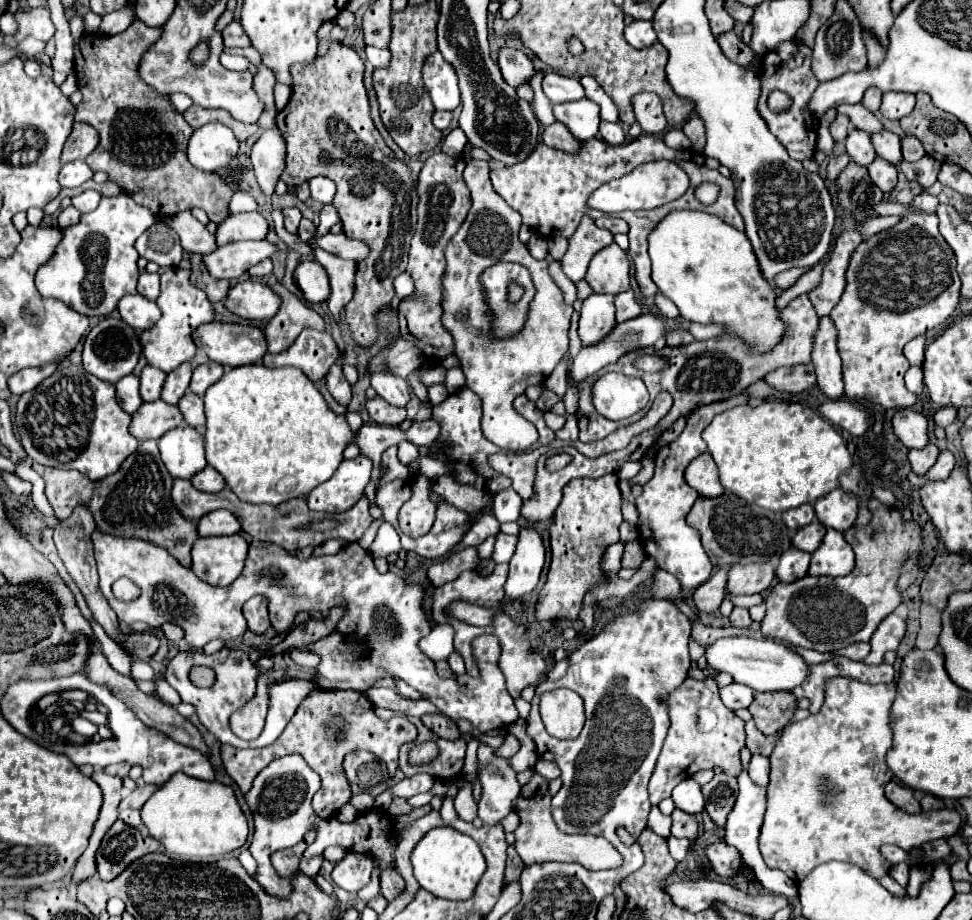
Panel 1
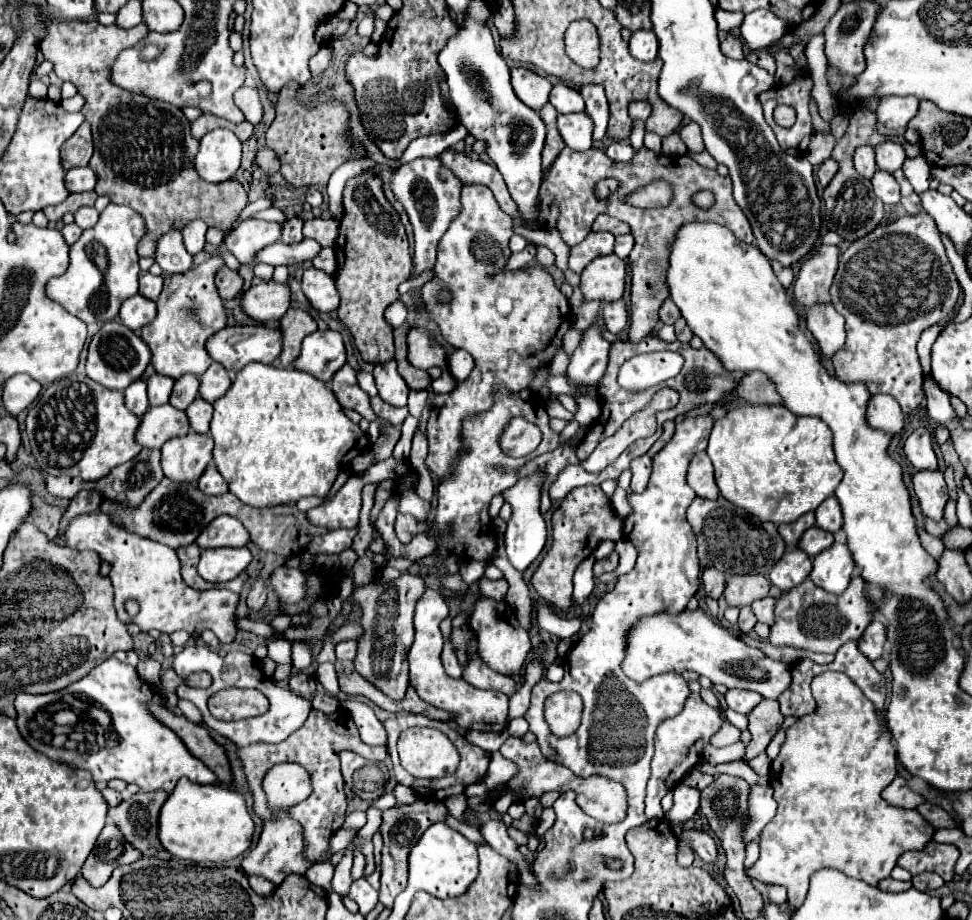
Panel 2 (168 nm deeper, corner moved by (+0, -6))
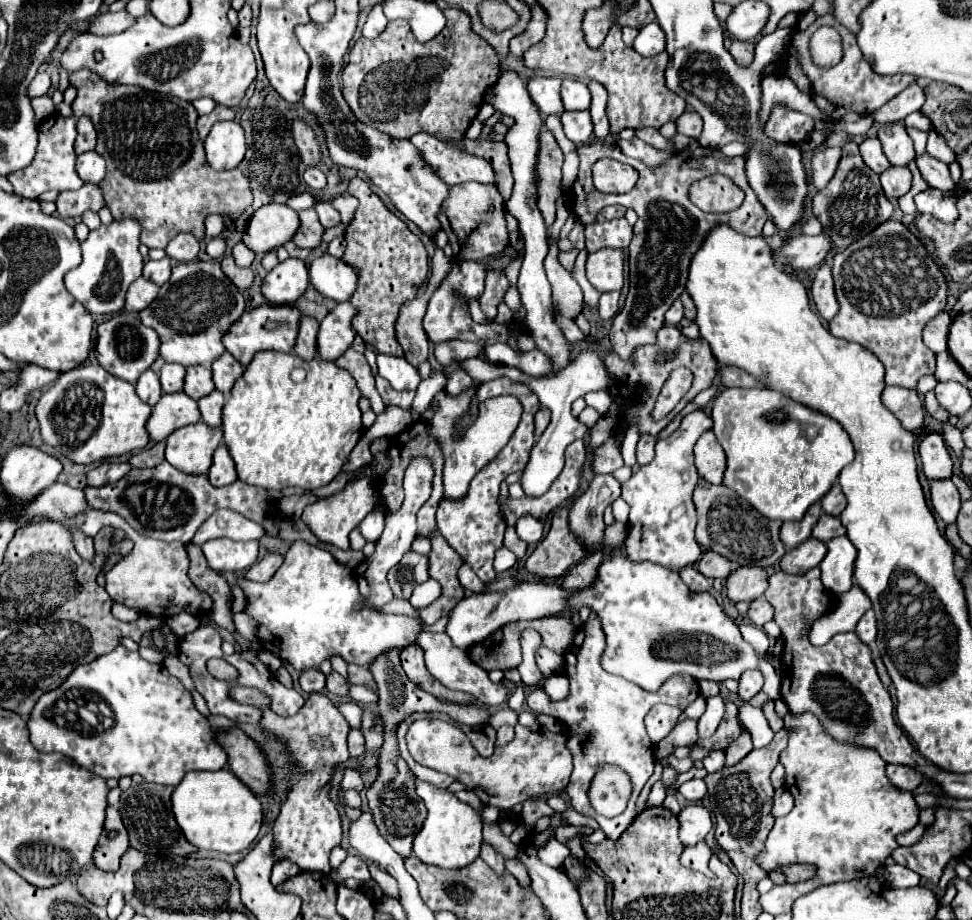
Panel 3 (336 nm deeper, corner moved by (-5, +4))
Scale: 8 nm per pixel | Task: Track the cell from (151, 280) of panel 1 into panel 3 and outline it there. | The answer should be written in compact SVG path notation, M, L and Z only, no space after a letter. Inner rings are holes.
M165 256L163 260L147 260L143 266L143 276L153 280L155 284L165 284L171 276L171 260Z

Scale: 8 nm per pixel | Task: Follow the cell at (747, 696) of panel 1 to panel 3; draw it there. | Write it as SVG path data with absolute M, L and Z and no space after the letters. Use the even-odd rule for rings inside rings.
M747 670L747 672L743 672L743 676L739 680L739 696L745 702L751 700L751 696L755 696L761 688L763 688L763 676L761 676L759 670Z

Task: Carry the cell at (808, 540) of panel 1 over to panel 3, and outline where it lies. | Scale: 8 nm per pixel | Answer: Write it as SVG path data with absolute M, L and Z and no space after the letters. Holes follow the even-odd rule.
M823 514L821 520L813 528L813 538L823 540L823 542L829 542L831 538L843 536L843 534L845 534L845 528L843 528L841 520L837 516L829 516L829 514Z

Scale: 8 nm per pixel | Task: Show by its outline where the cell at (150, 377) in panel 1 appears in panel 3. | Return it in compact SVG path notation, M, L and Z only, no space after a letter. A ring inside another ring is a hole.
M165 364L161 368L161 386L163 392L179 392L185 382L185 366L181 364Z

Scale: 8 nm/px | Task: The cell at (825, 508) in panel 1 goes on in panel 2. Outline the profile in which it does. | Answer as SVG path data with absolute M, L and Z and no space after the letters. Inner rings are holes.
M834 496L826 498L818 508L816 508L816 526L820 526L822 530L826 532L838 532L844 524L844 518L842 518L842 510L840 510L840 504Z

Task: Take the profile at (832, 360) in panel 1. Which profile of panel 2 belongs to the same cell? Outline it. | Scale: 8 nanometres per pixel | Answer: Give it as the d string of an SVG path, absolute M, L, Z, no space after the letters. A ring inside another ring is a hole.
M814 306L814 308L808 308L806 324L818 342L820 354L832 360L834 354L846 342L844 318L834 310L834 306Z

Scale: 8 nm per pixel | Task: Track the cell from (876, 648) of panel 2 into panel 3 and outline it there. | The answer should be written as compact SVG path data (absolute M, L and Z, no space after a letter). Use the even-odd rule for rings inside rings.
M867 610L867 612L863 614L863 618L859 620L859 624L857 624L857 628L855 628L855 634L857 634L859 640L865 642L865 644L871 644L871 642L875 640L875 636L877 636L877 626L875 626L873 610Z

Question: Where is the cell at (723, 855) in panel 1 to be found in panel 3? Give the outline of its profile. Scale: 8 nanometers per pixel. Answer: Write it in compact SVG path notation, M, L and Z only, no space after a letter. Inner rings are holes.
M689 804L679 812L679 838L685 846L693 846L699 840L703 840L707 836L707 832L713 828L713 820L711 814L707 812L707 808L703 808L701 804Z

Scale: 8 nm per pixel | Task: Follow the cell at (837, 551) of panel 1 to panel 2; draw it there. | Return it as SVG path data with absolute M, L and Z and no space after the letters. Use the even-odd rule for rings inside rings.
M834 542L832 548L814 556L812 564L814 566L810 572L810 580L816 586L832 594L842 594L848 588L854 570L854 560L846 544Z

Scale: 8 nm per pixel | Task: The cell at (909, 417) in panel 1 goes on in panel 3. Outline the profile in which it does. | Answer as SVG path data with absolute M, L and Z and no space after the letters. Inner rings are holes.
M929 434L919 446L919 456L929 480L945 480L953 476L953 460L941 434Z

